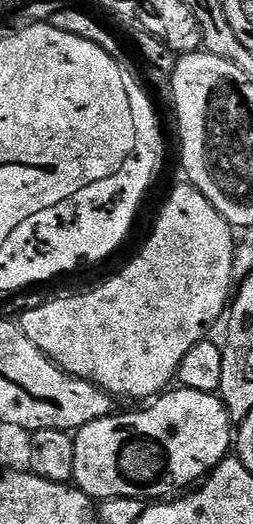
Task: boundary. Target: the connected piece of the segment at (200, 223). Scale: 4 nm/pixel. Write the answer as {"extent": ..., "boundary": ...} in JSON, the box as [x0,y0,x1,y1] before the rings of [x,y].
{"extent":[17,185,236,400],"boundary":[[[182,185],[164,200],[155,231],[148,236],[143,251],[120,274],[113,275],[88,294],[43,302],[17,318],[24,336],[56,366],[75,378],[100,386],[116,399],[151,400],[164,393],[176,381],[179,365],[189,350],[210,335],[207,333],[211,325],[228,313],[233,298],[236,231],[196,186]]]}

